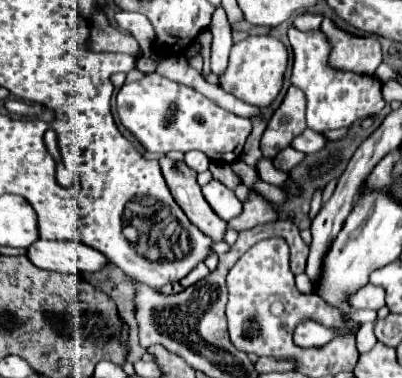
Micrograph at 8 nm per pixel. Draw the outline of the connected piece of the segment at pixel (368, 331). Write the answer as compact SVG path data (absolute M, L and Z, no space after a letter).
M366 323L366 325L362 325L362 329L360 329L358 335L356 335L356 341L358 341L358 351L360 351L360 353L372 349L372 345L376 343L374 323Z

